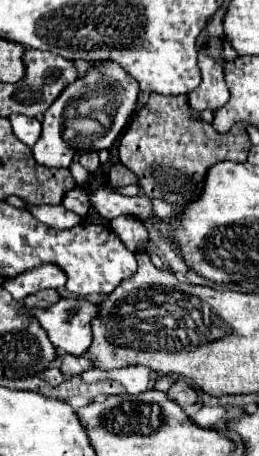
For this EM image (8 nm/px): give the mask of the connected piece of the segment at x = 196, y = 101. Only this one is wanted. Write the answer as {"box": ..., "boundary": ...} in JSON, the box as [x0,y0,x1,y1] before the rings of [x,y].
{"box":[187,42,237,112],"boundary":[[[223,42],[223,50],[219,58],[213,58],[211,54],[207,54],[207,50],[199,52],[199,70],[201,70],[201,86],[197,86],[197,90],[187,94],[189,106],[195,112],[203,112],[203,110],[219,110],[221,106],[225,106],[225,100],[229,100],[229,90],[225,86],[225,64],[233,62],[237,58],[237,52],[233,52],[233,46],[229,46],[229,42]]]}

